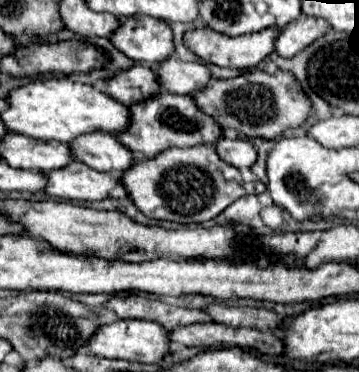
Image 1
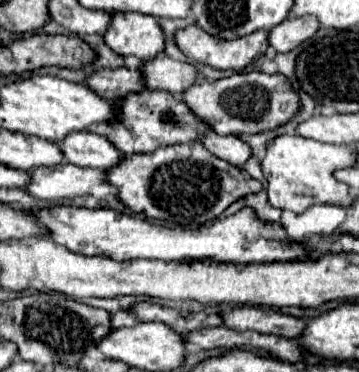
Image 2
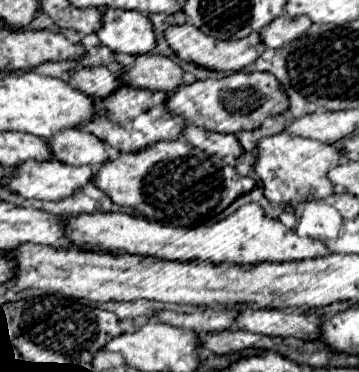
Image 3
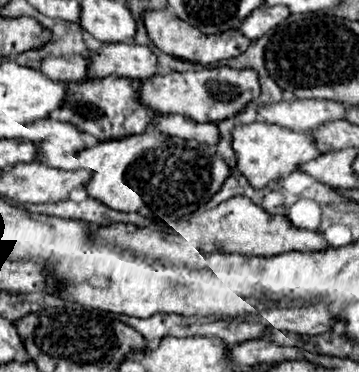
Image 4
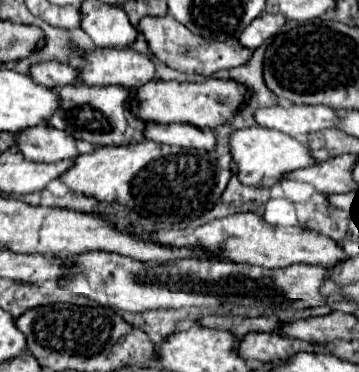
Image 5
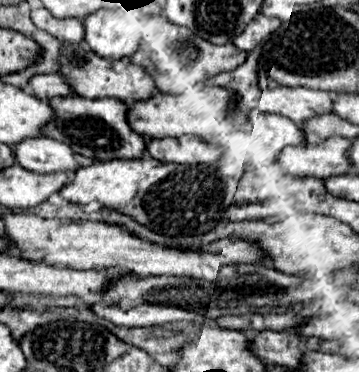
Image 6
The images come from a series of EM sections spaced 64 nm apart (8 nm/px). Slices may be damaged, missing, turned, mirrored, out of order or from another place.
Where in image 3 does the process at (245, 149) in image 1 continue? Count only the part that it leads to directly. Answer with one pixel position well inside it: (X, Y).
(222, 145)

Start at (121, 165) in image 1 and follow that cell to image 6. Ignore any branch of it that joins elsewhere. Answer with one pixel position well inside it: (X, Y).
(39, 155)

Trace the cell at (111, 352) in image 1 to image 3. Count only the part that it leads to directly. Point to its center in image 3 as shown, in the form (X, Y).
(158, 347)

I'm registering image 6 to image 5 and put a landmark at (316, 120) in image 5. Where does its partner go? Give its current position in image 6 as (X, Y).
(322, 107)

